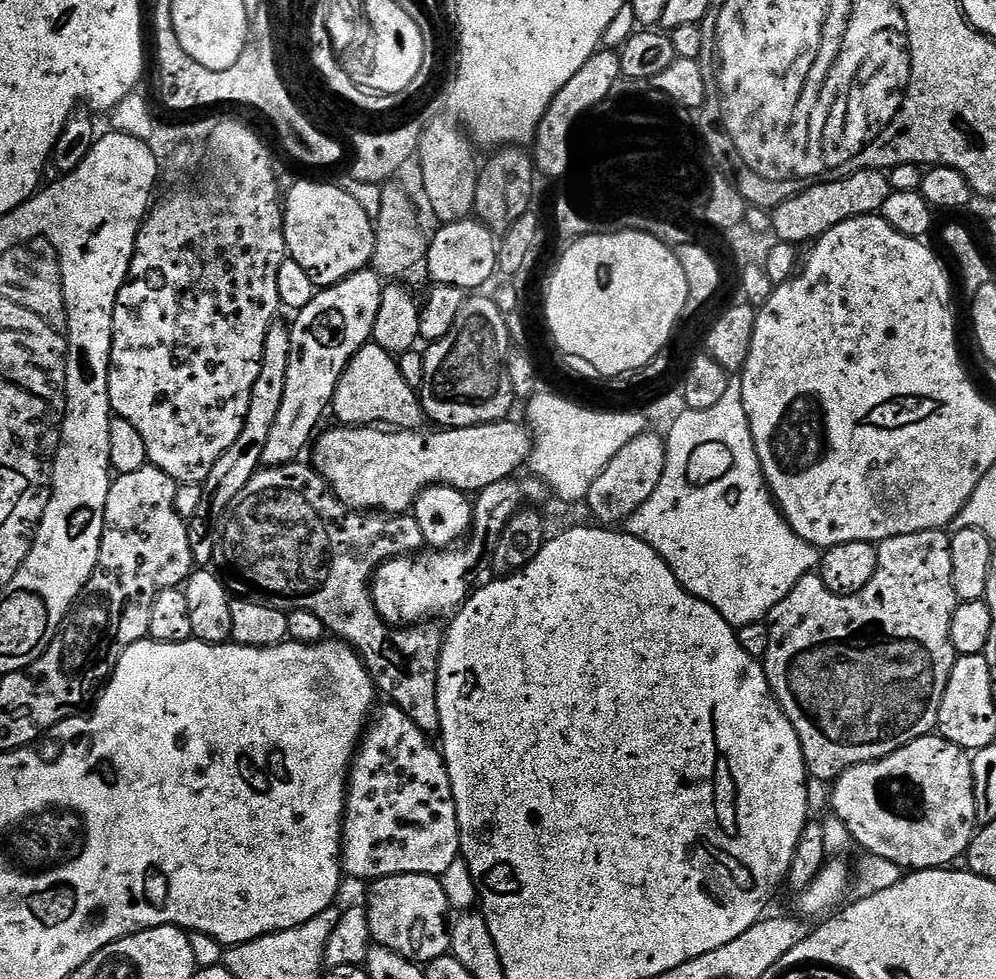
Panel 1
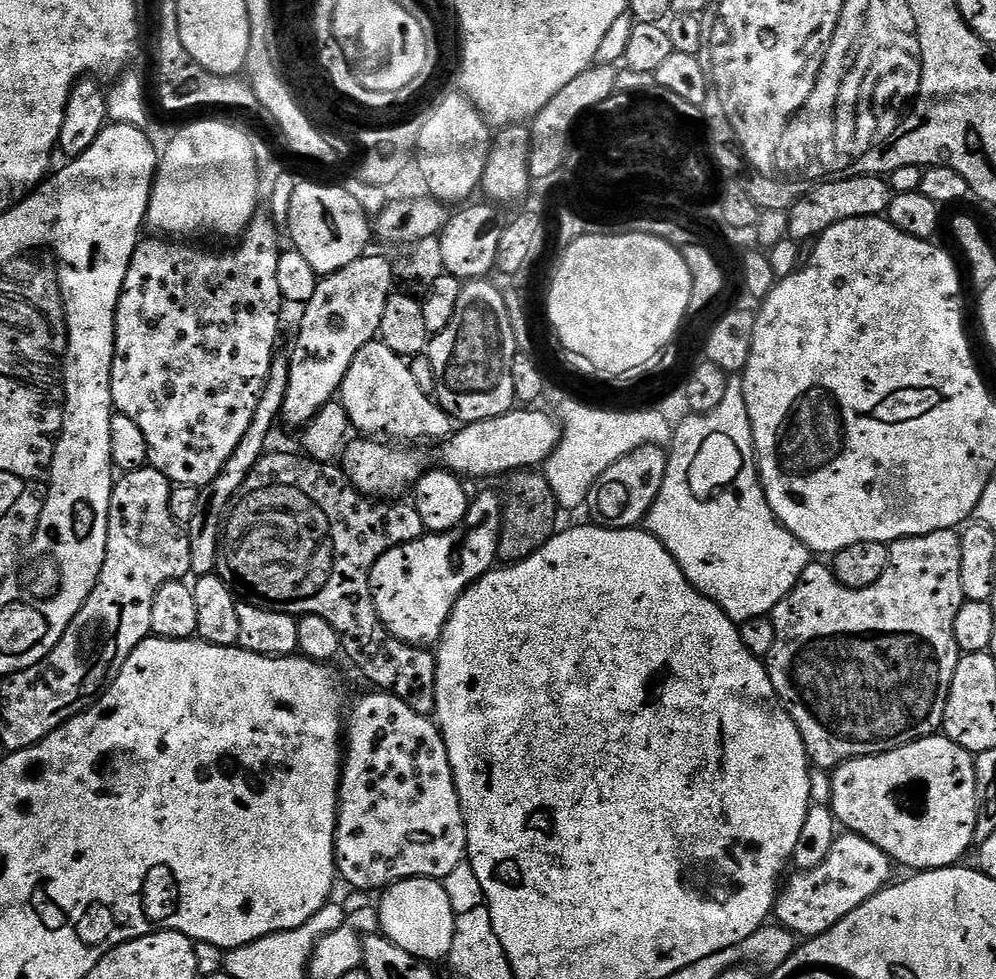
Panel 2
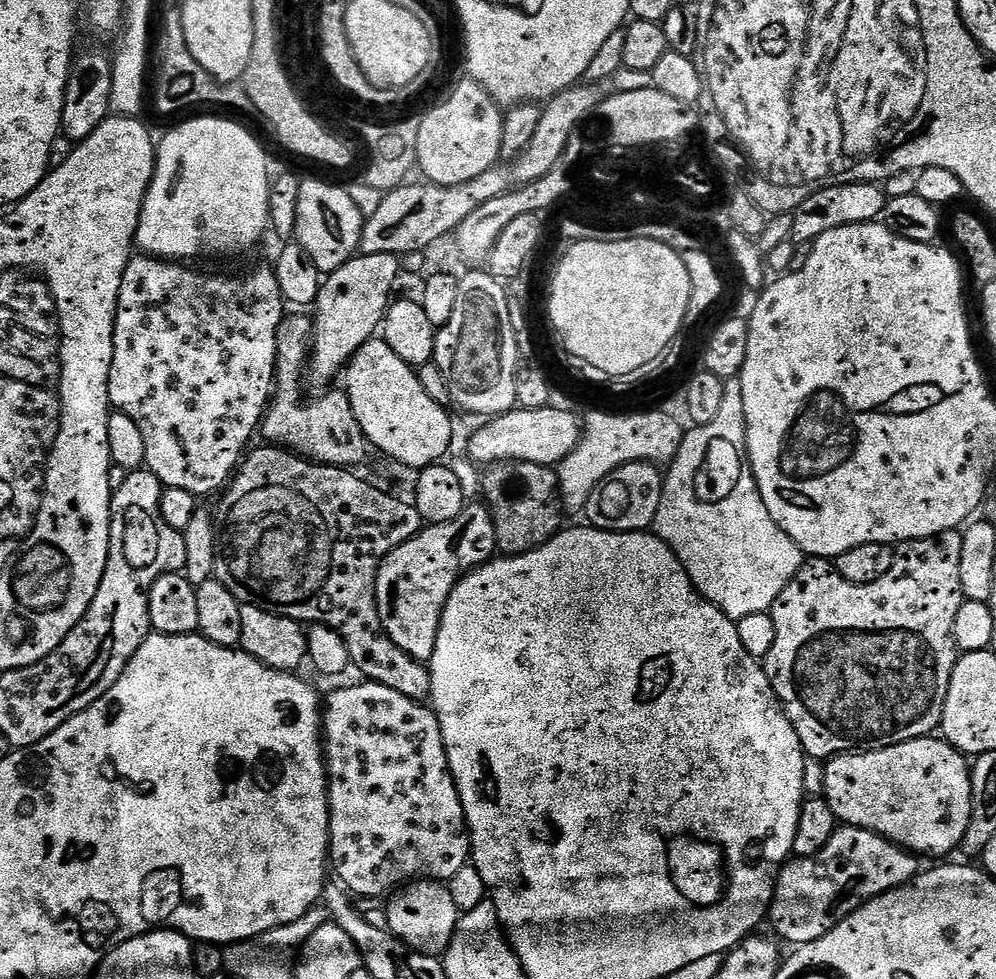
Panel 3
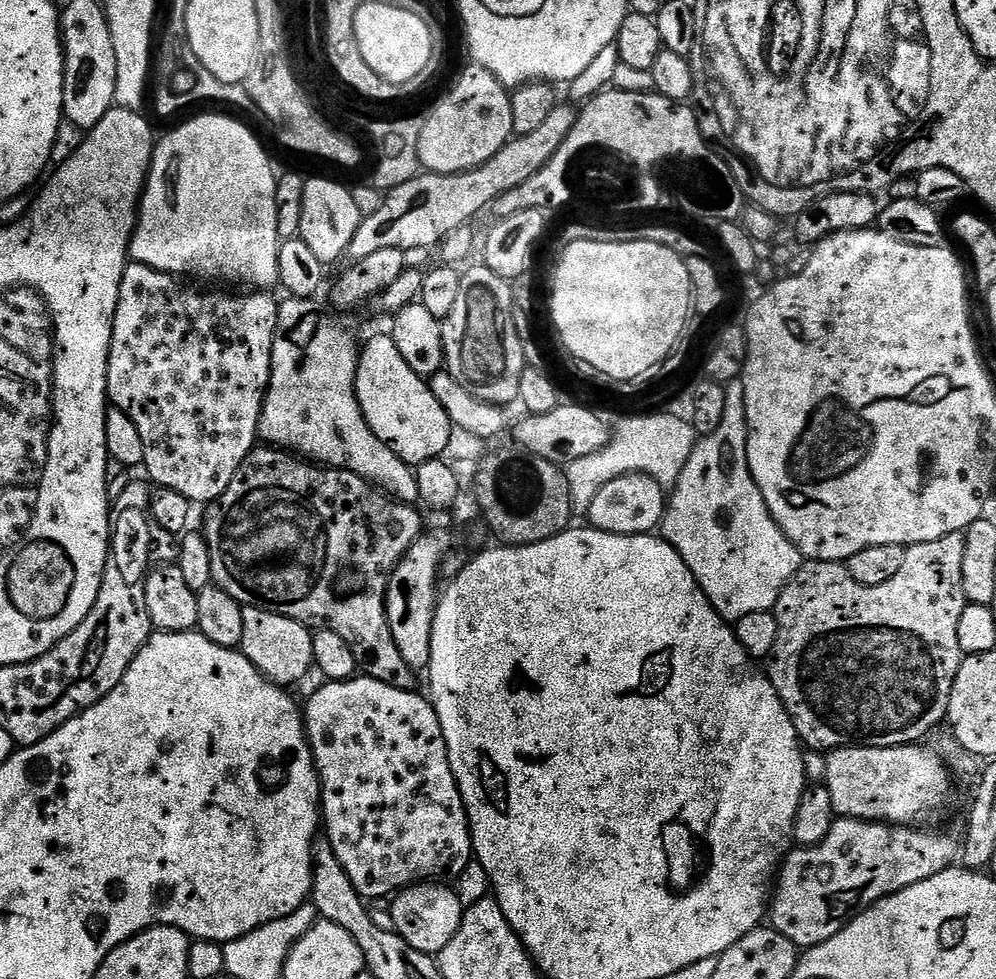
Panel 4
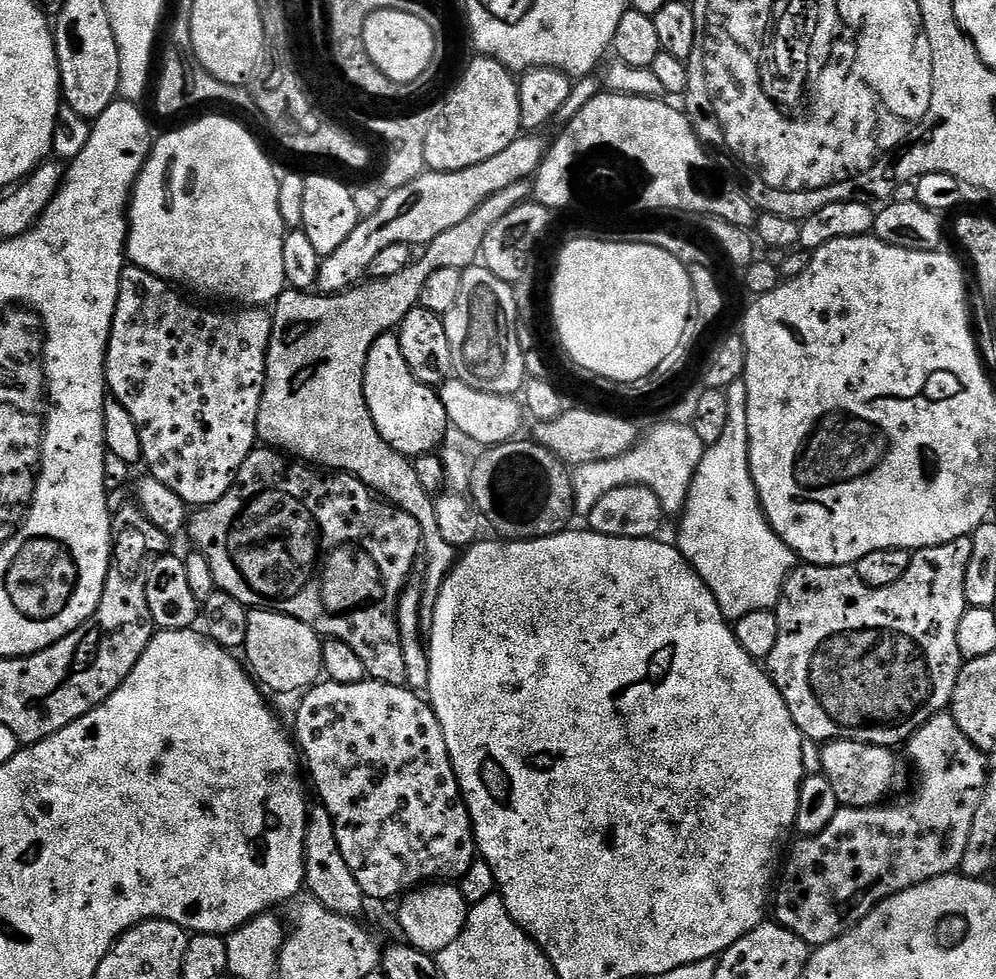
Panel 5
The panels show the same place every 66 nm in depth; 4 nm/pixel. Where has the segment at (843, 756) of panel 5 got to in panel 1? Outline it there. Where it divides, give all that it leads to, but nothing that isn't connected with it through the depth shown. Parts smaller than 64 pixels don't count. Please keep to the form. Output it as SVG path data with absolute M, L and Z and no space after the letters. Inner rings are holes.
M939 734L918 738L881 760L848 768L831 788L835 819L843 822L853 841L861 844L865 853L886 858L902 870L921 872L955 865L952 863L967 853L978 831L972 757Z

